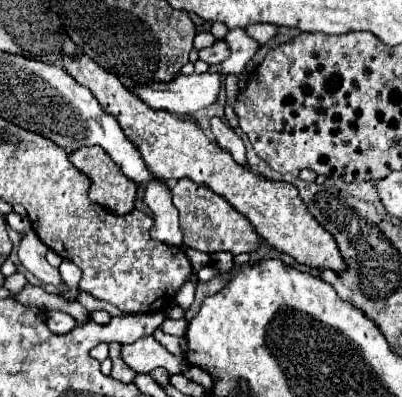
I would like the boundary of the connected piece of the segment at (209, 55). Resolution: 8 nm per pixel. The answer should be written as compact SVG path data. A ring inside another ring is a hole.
M218 40L218 42L216 42L216 44L212 44L210 48L202 48L198 54L200 54L200 60L208 62L210 66L214 66L214 64L224 62L224 60L230 56L230 48L228 48L228 44L226 44L226 42Z

